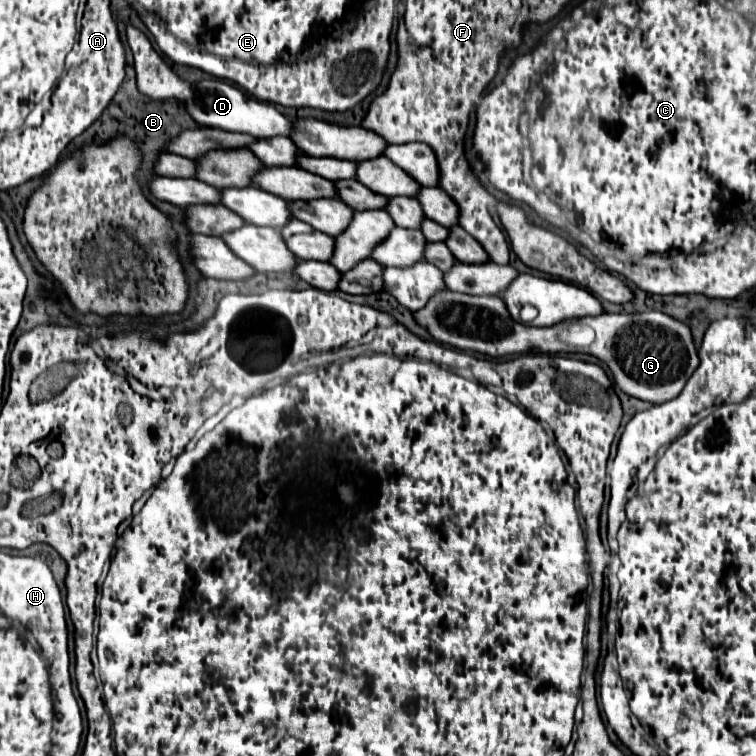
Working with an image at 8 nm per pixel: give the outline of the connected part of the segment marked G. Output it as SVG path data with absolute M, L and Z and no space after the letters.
M658 310L640 314L602 314L598 318L582 318L582 324L594 330L594 342L582 348L608 364L618 388L634 398L662 404L672 400L698 368L700 358L690 328Z

